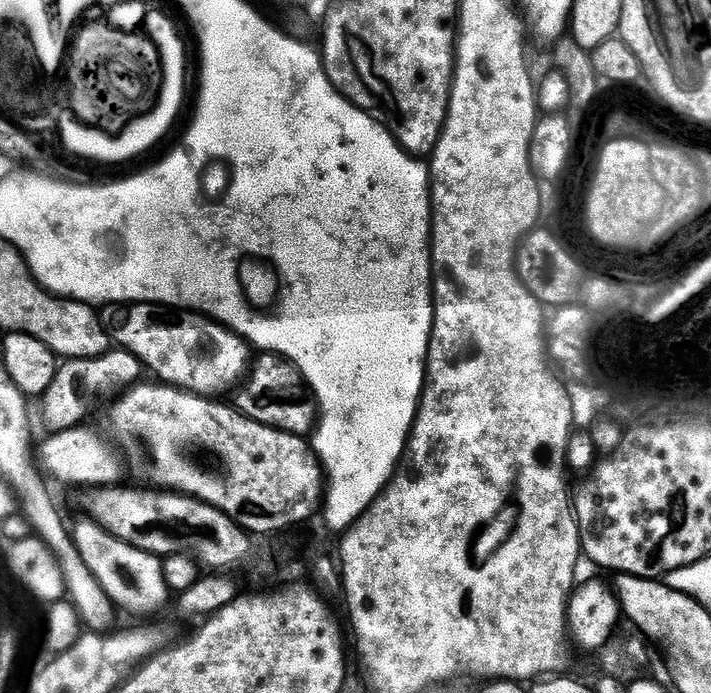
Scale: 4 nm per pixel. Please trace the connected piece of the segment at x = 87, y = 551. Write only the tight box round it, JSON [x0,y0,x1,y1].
[74,518,170,616]

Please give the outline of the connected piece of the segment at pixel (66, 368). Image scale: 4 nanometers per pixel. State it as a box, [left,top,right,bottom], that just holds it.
[39,350,142,434]

